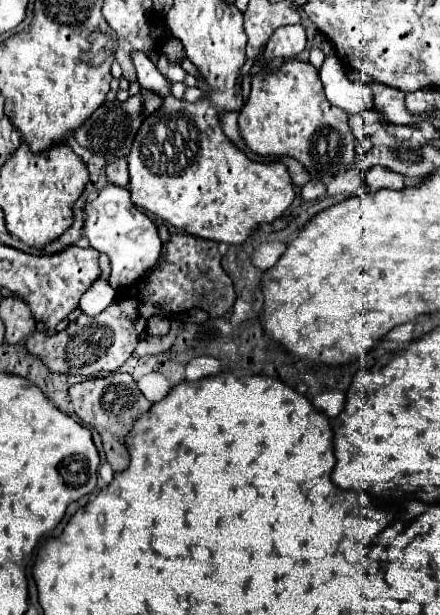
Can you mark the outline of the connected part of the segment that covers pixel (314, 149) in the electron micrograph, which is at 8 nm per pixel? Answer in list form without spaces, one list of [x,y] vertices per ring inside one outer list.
[[[289,59],[275,71],[261,71],[253,75],[251,95],[239,113],[239,131],[247,147],[257,155],[287,155],[297,159],[313,177],[323,177],[323,175],[337,175],[339,171],[349,167],[351,161],[355,159],[357,139],[351,127],[347,125],[347,119],[349,115],[343,109],[327,101],[315,67],[297,59]]]

